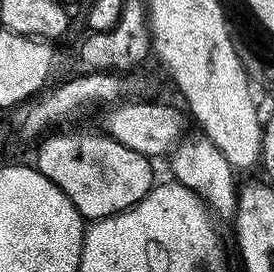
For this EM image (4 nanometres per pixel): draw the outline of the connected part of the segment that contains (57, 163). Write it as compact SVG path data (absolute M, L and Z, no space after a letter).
M101 132L52 134L48 135L50 138L45 143L42 141L36 147L35 169L64 192L82 218L96 220L123 212L143 200L153 189L155 179L153 166L149 163L152 161L146 155L128 150Z

